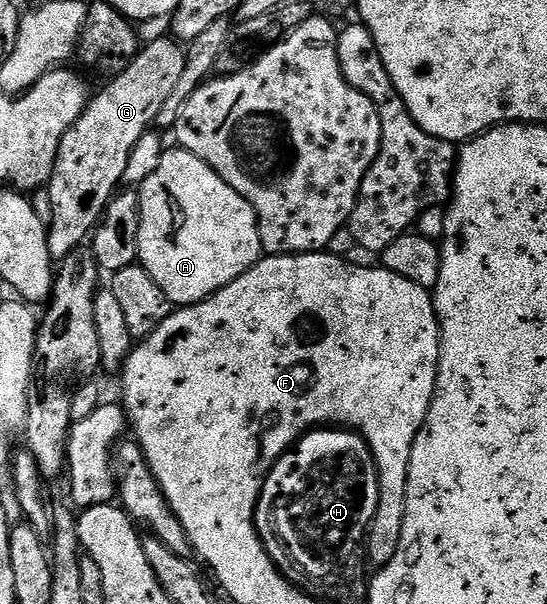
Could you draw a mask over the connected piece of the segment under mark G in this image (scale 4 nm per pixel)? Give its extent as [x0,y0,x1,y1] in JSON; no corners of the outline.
[45,37,186,255]

